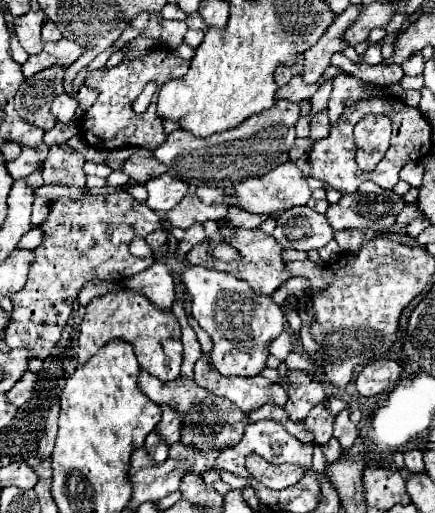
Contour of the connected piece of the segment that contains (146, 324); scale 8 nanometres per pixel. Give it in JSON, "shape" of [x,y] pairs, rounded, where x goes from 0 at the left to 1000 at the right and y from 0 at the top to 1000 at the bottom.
{"shape":[[[271,565],[216,581],[198,596],[198,616],[184,632],[179,706],[193,710],[211,690],[230,682],[257,659],[280,659],[308,674],[317,706],[331,721],[368,741],[400,741],[414,729],[418,710],[418,643],[395,604],[359,600],[326,569]]]}

